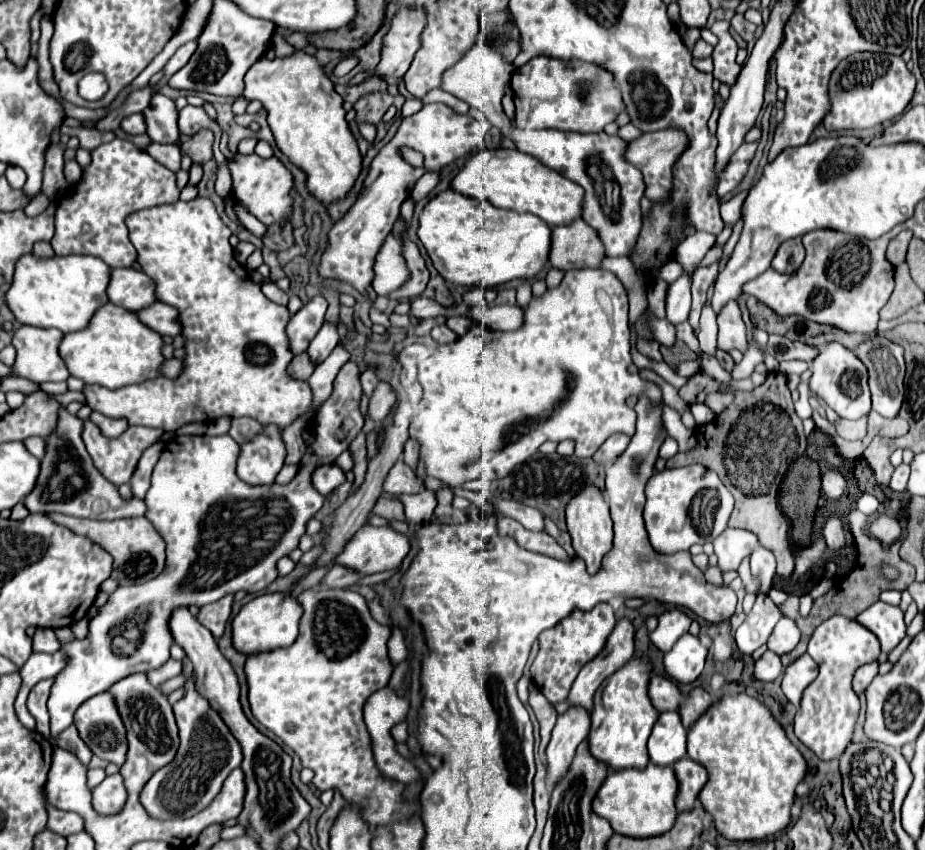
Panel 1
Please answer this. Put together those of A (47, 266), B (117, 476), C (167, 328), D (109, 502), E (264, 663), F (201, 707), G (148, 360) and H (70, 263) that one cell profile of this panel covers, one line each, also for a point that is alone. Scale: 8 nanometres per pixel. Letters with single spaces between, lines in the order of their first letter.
A H
B
C
D
E
F
G

